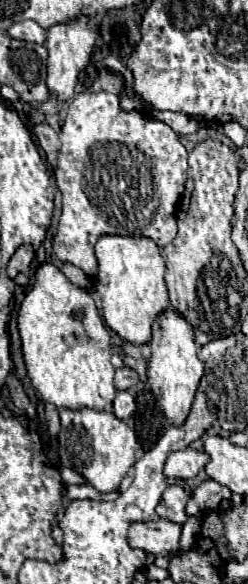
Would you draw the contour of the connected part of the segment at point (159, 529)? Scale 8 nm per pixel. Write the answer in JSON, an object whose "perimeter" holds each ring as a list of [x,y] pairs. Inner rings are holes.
{"perimeter":[[[167,519],[149,523],[131,523],[129,527],[129,545],[153,555],[165,555],[177,551],[179,537],[181,537],[181,525]]]}

